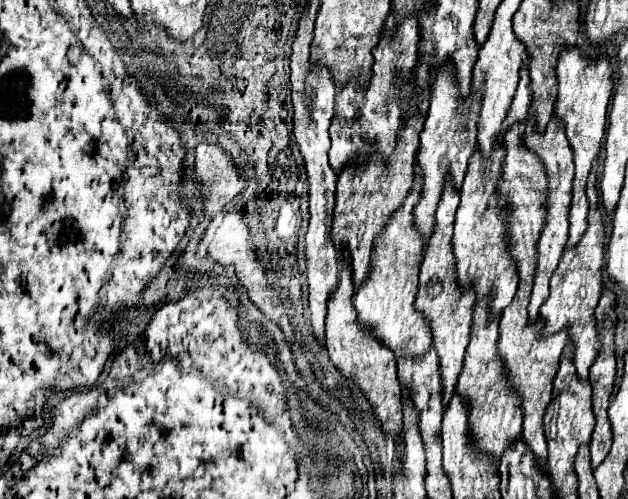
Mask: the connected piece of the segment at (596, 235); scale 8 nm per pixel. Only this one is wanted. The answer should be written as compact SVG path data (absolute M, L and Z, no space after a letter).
M597 163L591 169L587 181L587 199L589 199L589 217L587 217L587 231L575 245L575 249L567 249L563 253L557 271L551 277L551 293L547 301L541 305L539 313L547 319L543 327L543 335L557 333L559 329L567 327L571 341L577 345L575 351L575 367L581 379L589 377L589 367L593 365L599 353L599 335L597 335L597 321L595 321L595 307L601 297L601 269L603 269L603 247L605 247L605 221L599 207L599 191L597 191Z

